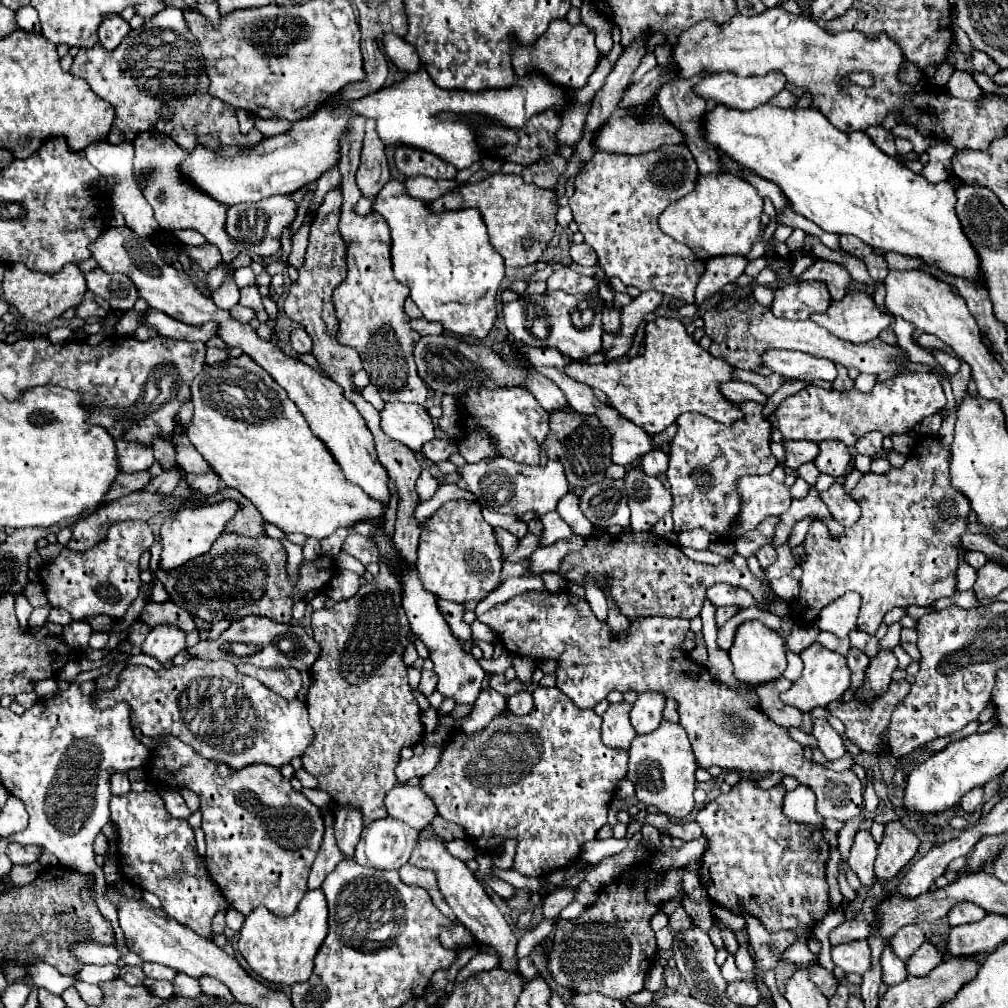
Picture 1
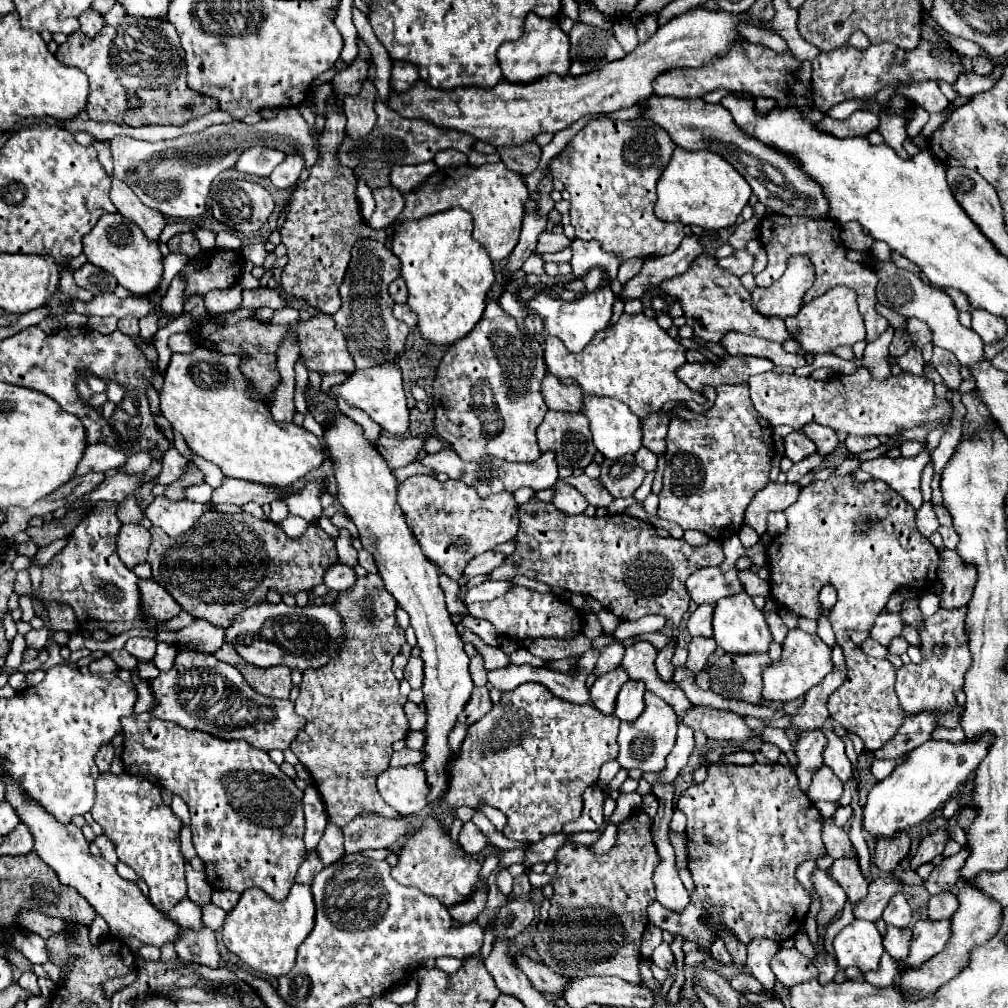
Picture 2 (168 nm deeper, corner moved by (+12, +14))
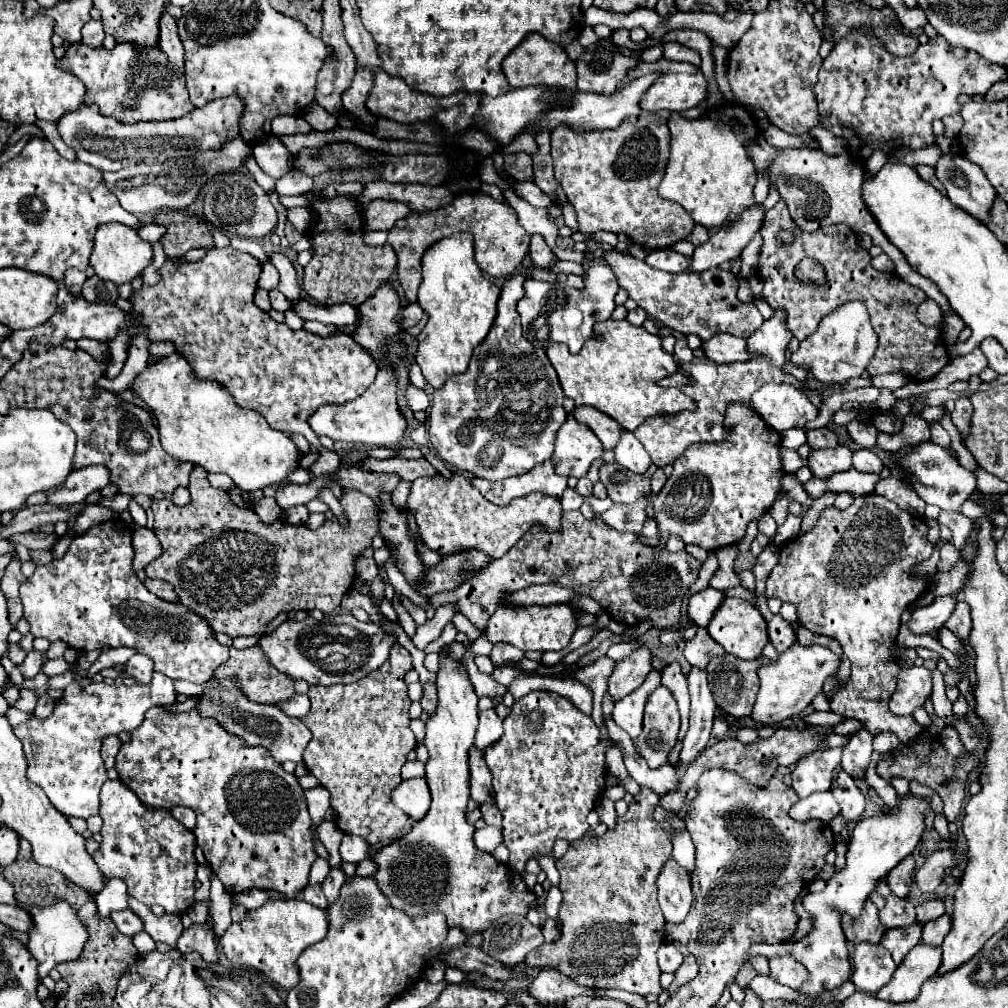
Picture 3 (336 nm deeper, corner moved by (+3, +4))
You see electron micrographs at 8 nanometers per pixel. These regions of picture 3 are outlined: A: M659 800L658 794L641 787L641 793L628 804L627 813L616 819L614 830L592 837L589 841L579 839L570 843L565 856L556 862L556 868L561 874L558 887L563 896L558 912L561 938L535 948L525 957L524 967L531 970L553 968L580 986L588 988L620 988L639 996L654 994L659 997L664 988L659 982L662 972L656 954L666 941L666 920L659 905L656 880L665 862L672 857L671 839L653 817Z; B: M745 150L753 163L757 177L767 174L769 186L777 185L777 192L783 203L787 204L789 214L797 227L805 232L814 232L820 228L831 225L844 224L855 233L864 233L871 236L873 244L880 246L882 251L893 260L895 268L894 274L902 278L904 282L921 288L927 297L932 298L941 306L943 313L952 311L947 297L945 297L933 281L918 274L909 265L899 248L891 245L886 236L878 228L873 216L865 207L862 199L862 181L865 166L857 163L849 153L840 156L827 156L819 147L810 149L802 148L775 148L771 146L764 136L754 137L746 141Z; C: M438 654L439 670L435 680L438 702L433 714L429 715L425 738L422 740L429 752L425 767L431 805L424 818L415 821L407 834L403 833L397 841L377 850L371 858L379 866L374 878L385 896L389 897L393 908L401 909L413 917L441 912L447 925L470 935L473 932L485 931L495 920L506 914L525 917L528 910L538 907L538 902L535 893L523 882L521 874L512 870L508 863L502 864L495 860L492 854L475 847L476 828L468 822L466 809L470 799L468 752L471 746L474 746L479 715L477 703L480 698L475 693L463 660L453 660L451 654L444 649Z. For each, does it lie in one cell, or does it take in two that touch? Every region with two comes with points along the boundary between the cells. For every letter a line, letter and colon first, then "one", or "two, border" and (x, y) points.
A: one
B: one
C: one

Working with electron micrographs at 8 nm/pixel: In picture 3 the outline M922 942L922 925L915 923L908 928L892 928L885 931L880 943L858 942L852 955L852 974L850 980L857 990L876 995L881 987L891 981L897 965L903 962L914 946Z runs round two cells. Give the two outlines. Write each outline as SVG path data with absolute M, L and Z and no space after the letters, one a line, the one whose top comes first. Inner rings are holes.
M915 923L908 928L892 928L885 931L881 940L883 947L891 953L897 965L903 962L914 946L922 942L922 925Z
M858 942L853 950L850 980L857 990L876 995L891 981L897 968L891 953L881 943Z

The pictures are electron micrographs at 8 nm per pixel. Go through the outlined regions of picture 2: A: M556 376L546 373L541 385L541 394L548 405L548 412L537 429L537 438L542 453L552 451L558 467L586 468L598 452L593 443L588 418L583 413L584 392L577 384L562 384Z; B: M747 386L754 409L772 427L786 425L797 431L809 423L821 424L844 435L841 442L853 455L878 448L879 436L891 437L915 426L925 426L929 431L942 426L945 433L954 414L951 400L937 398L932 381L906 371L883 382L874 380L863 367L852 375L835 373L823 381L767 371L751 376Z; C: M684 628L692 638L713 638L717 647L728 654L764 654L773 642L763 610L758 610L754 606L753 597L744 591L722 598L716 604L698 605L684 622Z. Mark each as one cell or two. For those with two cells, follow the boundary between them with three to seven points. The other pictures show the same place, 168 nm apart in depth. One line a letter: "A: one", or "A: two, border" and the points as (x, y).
A: two, border (549, 409), (566, 411), (582, 413)
B: two, border (844, 435), (875, 435), (877, 437)
C: two, border (715, 604), (711, 614), (713, 637)

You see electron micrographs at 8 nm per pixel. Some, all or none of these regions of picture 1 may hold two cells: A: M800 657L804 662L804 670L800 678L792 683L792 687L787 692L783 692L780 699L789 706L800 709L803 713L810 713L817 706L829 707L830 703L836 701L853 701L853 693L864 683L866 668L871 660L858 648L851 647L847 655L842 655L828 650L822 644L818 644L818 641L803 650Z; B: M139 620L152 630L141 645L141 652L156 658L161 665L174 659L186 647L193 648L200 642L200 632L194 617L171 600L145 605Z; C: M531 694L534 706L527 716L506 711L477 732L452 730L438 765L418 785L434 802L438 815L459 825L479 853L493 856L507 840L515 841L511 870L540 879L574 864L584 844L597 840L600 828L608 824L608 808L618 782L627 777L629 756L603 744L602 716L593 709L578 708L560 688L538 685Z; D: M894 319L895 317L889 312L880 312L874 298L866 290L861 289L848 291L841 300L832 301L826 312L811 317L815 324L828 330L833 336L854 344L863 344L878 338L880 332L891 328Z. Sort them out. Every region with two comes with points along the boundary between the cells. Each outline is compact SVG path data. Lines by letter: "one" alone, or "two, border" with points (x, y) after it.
A: two, border (846, 655), (845, 660), (850, 672), (850, 687), (843, 694), (842, 700)
B: two, border (150, 627), (158, 623), (171, 623), (179, 627), (184, 632), (187, 646)
C: one
D: one

